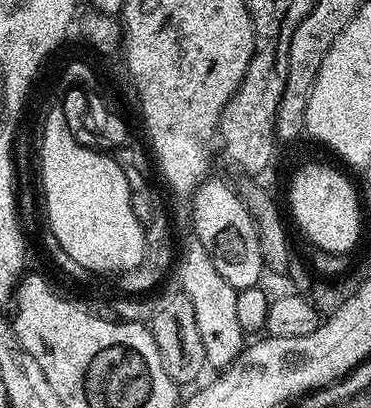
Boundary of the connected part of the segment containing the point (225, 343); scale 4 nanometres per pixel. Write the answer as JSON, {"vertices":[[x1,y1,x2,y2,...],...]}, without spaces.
{"vertices":[[195,240,184,250,184,255,179,255,178,270,180,266,179,289,194,304,194,320,198,320,198,333,202,335,202,348,204,349,204,360,209,367,220,366,227,368,236,361,246,345,246,335,242,324,238,324,238,296,236,289,226,280,218,268,214,268,210,256,206,256,206,248]]}

